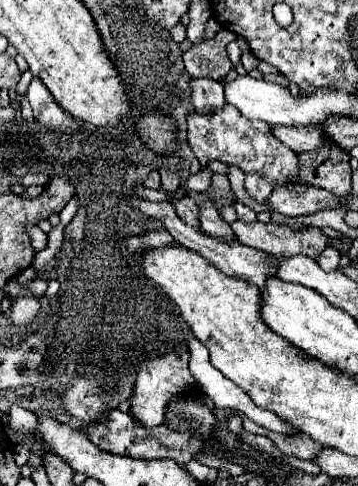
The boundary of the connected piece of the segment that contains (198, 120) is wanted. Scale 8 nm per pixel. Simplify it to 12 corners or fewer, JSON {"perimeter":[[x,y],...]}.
{"perimeter":[[233,105],[191,113],[187,141],[217,159],[273,185],[297,175],[297,155],[271,125]]}

